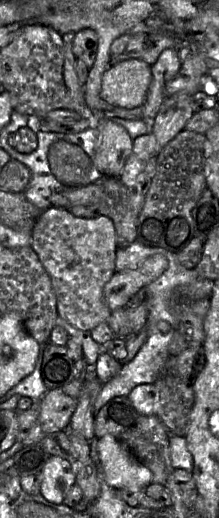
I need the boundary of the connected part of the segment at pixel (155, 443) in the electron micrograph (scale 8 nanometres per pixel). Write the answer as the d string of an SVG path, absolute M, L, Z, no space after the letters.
M115 397L104 404L103 407L95 413L94 434L98 438L107 434L114 436L140 463L152 472L152 483L165 486L168 476L173 471L170 458L170 432L158 416L143 415L134 408L127 397Z

